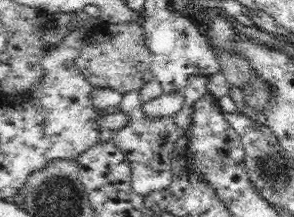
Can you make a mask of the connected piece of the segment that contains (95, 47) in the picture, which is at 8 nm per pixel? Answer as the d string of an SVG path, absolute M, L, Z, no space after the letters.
M133 19L120 24L100 21L91 26L74 64L93 87L106 87L124 95L140 91L144 84L155 78L150 71L150 60L150 49L146 47L143 26L140 19Z

